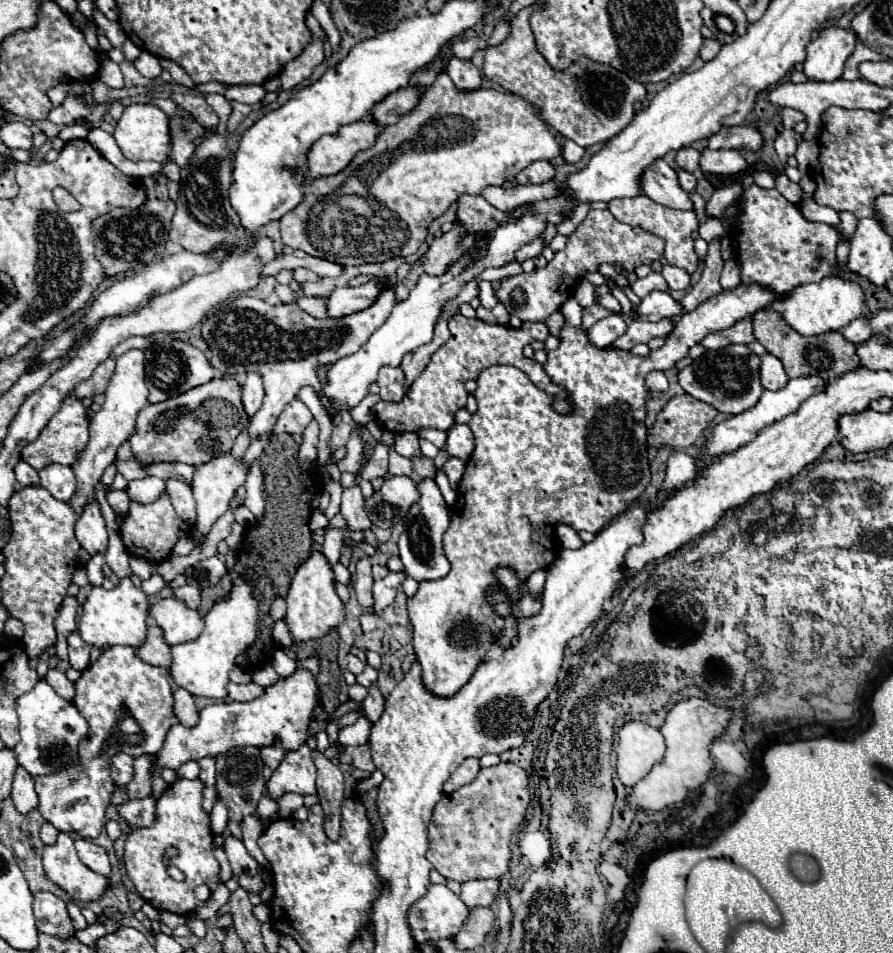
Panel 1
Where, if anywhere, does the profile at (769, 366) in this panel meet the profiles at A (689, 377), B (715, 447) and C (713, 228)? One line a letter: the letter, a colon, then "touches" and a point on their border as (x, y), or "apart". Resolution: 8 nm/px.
A: touches (759, 373)
B: touches (778, 388)
C: apart

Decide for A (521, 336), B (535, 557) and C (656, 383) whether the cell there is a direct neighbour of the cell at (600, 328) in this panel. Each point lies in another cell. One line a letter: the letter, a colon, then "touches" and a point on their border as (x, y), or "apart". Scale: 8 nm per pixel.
A: apart
B: touches (593, 344)
C: apart

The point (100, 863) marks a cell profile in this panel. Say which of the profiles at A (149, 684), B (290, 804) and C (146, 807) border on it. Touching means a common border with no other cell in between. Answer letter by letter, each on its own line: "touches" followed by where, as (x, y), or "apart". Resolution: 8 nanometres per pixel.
A: touches (83, 838)
B: apart
C: apart

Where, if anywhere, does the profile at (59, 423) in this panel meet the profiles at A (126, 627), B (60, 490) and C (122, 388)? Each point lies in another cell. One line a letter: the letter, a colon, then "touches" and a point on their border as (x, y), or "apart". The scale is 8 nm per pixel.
A: apart
B: touches (55, 463)
C: touches (85, 445)

